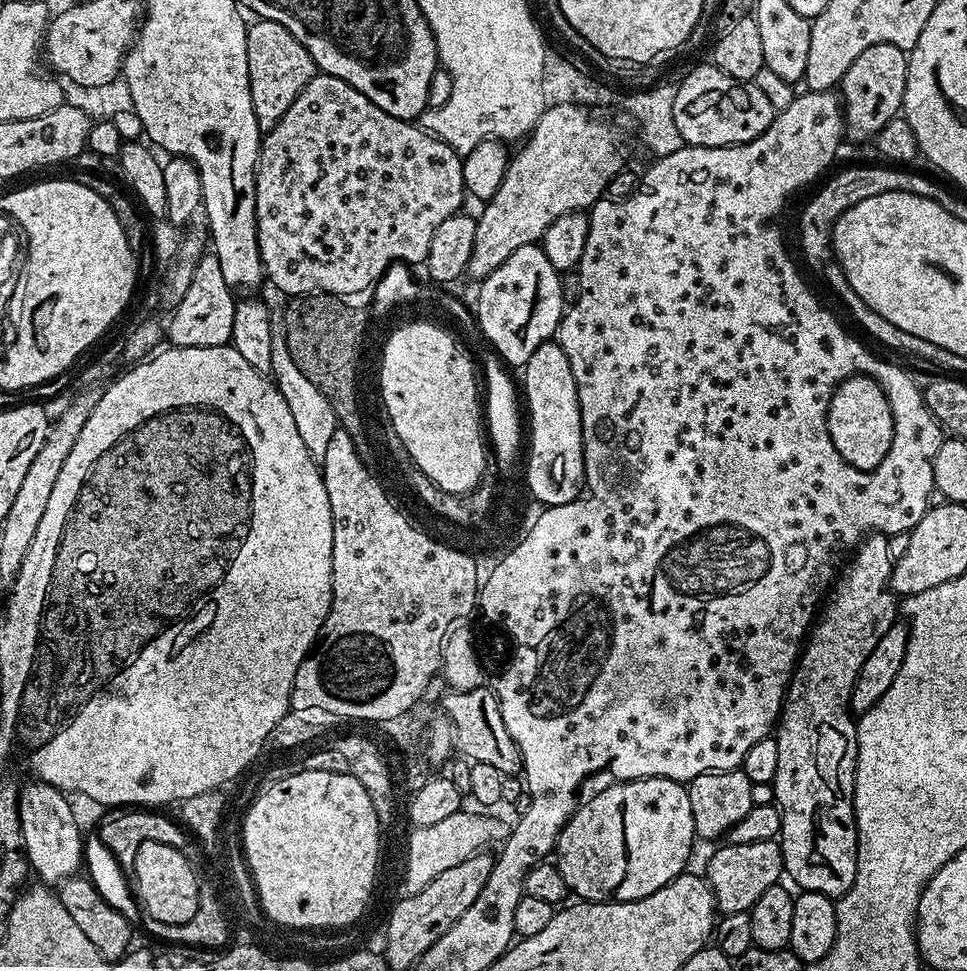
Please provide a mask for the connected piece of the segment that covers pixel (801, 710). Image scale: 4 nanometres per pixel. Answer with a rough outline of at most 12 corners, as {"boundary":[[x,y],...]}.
{"boundary":[[869,535],[806,637],[774,729],[784,872],[856,873],[852,687],[898,620]]}

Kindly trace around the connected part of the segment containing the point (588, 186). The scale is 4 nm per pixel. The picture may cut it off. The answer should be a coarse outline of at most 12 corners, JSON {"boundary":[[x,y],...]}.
{"boundary":[[583,104],[545,107],[476,216],[467,275],[584,212],[628,144]]}

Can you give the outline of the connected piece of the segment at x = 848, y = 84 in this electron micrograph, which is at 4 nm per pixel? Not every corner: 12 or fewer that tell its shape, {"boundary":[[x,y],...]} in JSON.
{"boundary":[[862,50],[840,79],[847,139],[904,107],[908,52]]}

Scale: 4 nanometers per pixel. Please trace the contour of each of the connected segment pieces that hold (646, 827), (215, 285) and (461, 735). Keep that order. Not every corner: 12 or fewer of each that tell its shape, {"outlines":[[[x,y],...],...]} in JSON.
{"outlines":[[[681,781],[599,789],[554,863],[584,902],[637,900],[681,875]],[[205,254],[166,324],[173,348],[232,339],[237,297]],[[491,687],[443,697],[461,757],[521,771]]]}

